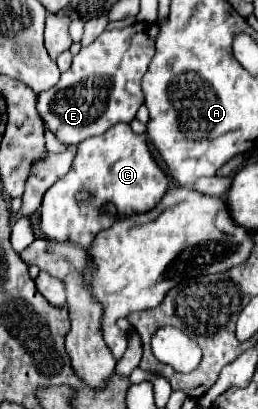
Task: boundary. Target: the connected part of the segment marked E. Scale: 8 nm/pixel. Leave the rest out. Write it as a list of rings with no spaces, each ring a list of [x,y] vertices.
[[[137,22],[127,28],[105,30],[93,44],[73,56],[73,64],[59,82],[37,96],[37,112],[45,126],[65,146],[99,136],[117,122],[131,122],[143,104],[141,78],[155,52],[157,24]]]

